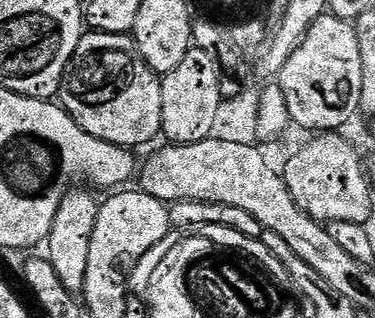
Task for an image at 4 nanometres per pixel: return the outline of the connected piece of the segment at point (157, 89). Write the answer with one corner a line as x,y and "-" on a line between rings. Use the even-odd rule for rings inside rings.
90,30
82,34
79,45
67,65
61,82
59,103
84,131
91,133
91,137
113,143
117,147
138,149
137,147
161,135
161,122
163,121
161,80
162,76
152,71
147,61
143,61
132,34
116,35

